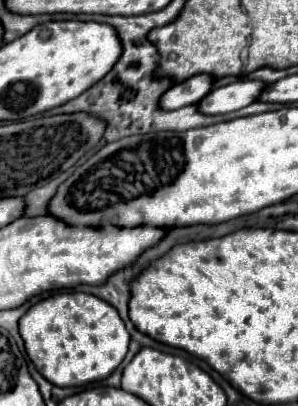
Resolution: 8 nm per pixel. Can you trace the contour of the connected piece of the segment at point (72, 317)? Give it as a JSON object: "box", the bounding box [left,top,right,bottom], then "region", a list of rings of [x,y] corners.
{"box":[19,292,129,386],"region":[[[73,292],[45,298],[19,320],[25,350],[35,368],[55,386],[83,386],[107,378],[125,358],[129,332],[117,310],[105,300]]]}

